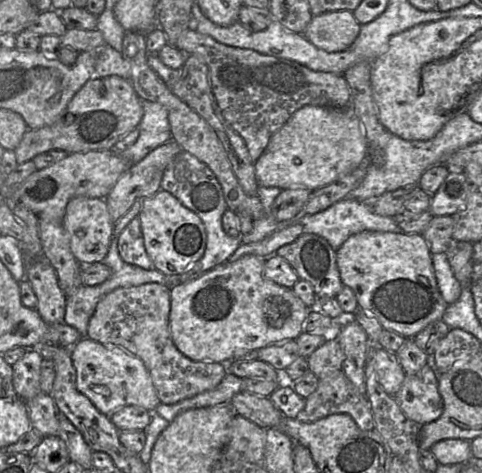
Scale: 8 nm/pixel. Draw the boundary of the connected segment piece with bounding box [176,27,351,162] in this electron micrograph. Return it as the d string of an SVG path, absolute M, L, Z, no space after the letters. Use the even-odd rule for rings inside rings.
M193 27L180 34L176 47L186 55L196 55L205 62L209 69L212 93L220 111L233 130L243 138L253 162L264 152L271 136L299 108L305 105L351 107L351 92L343 75L314 71L292 60L261 54L252 49L228 46L207 34L199 33Z

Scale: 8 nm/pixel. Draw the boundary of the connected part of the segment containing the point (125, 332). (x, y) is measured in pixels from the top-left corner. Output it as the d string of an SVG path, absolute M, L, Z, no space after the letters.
M165 285L119 287L100 299L87 330L89 339L120 347L138 357L151 376L160 403L168 405L216 388L228 372L228 364L193 361L175 347L169 331L170 308L170 288Z

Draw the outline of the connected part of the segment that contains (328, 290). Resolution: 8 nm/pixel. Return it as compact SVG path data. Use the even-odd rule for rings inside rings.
M303 233L276 254L287 260L299 279L311 284L318 299L336 298L342 290L336 251L325 238Z

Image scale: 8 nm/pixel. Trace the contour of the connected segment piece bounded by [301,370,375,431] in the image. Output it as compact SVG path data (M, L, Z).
M342 370L319 378L316 390L305 398L301 419L315 422L332 414L351 416L362 431L375 430L368 398L359 392Z

